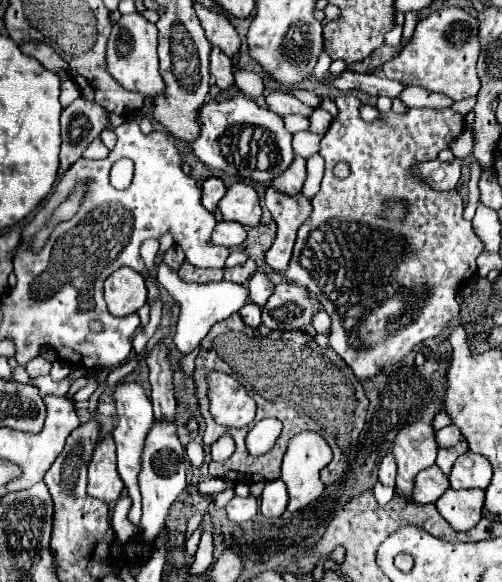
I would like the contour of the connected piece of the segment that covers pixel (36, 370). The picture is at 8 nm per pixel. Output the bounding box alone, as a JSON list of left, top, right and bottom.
[26,356,52,378]

